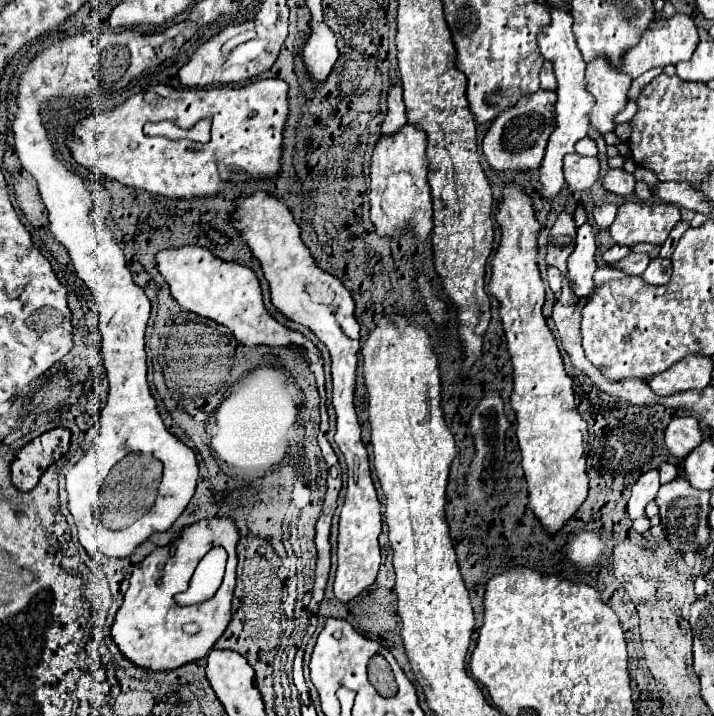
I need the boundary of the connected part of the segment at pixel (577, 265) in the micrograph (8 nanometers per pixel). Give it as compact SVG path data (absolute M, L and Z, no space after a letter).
M586 221L582 227L578 227L578 237L576 237L576 249L568 259L568 279L570 287L578 297L590 297L594 293L596 283L594 283L594 273L598 269L596 265L596 235L592 225Z

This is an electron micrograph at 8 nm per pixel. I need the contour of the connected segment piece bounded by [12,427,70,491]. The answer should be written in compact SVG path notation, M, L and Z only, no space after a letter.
M64 427L50 429L44 435L36 437L16 455L12 463L12 483L20 491L30 491L38 483L42 473L68 453L68 447L70 431Z

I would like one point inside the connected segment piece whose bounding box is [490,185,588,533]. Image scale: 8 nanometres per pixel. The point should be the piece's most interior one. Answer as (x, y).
(552, 436)

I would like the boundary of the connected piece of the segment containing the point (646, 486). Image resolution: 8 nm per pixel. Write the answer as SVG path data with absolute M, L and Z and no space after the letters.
M652 469L644 473L632 487L632 497L628 501L628 515L630 519L640 519L646 517L646 505L658 495L660 481L658 481L658 471Z

